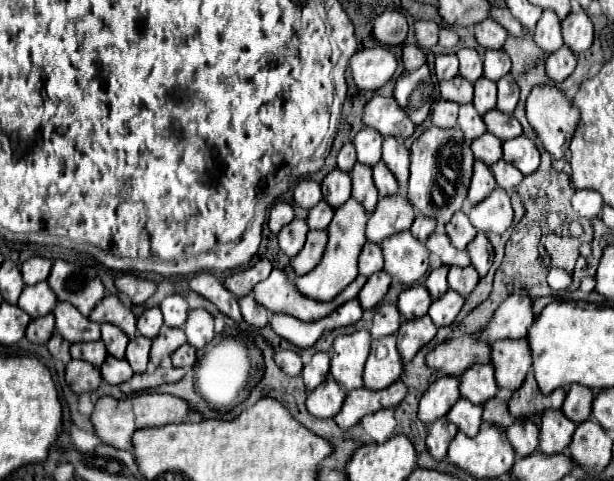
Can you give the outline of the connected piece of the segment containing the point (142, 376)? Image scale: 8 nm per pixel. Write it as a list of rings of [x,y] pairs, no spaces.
[[[157,367],[153,373],[139,373],[139,375],[133,375],[129,381],[121,383],[119,389],[129,395],[129,393],[137,393],[137,391],[145,391],[149,387],[157,387],[165,383],[165,369],[163,367]]]

